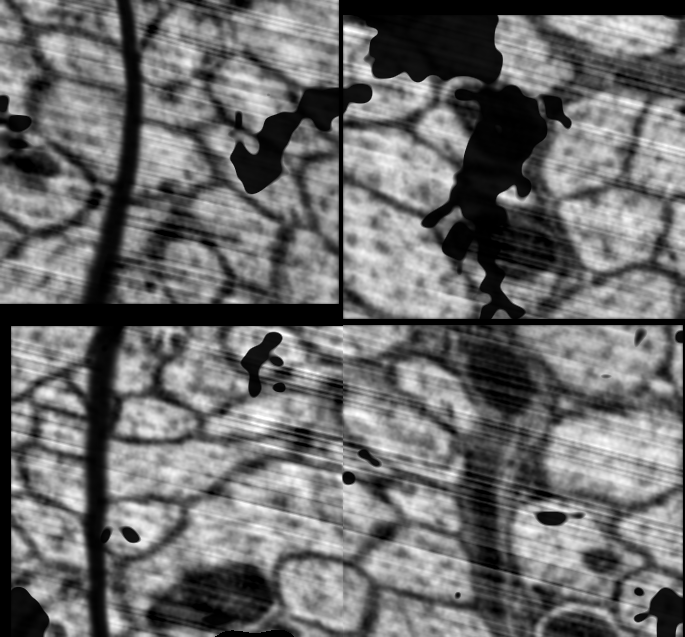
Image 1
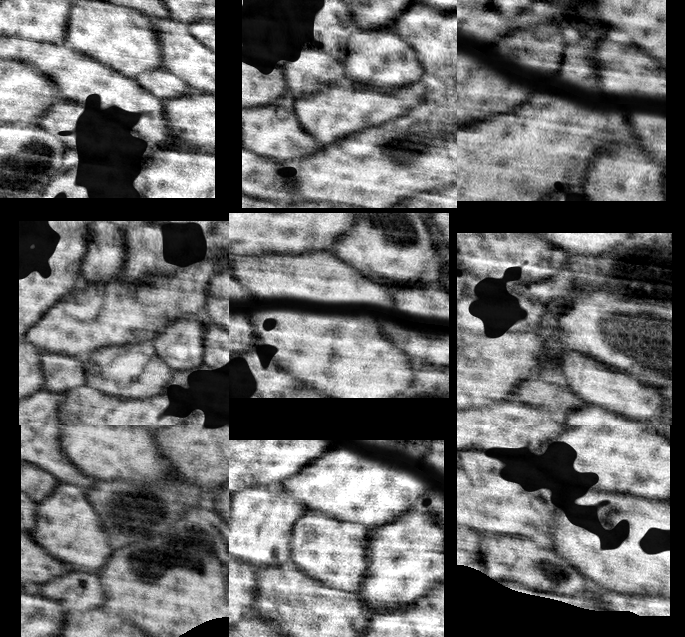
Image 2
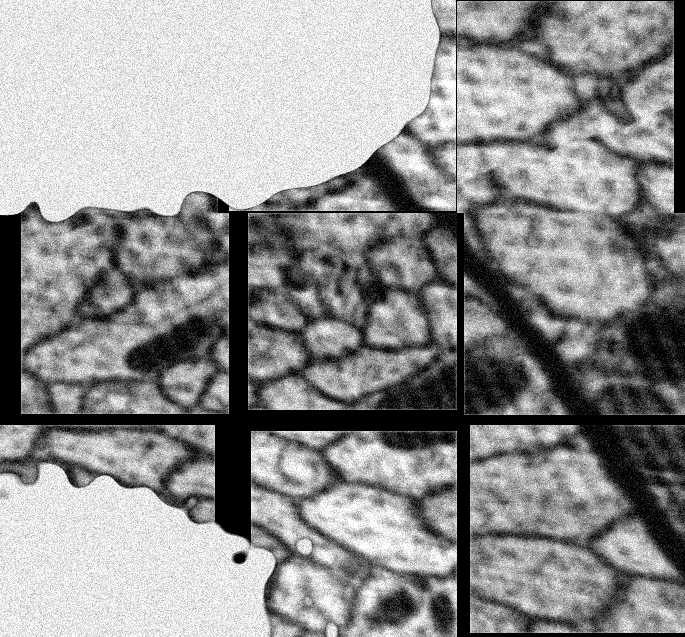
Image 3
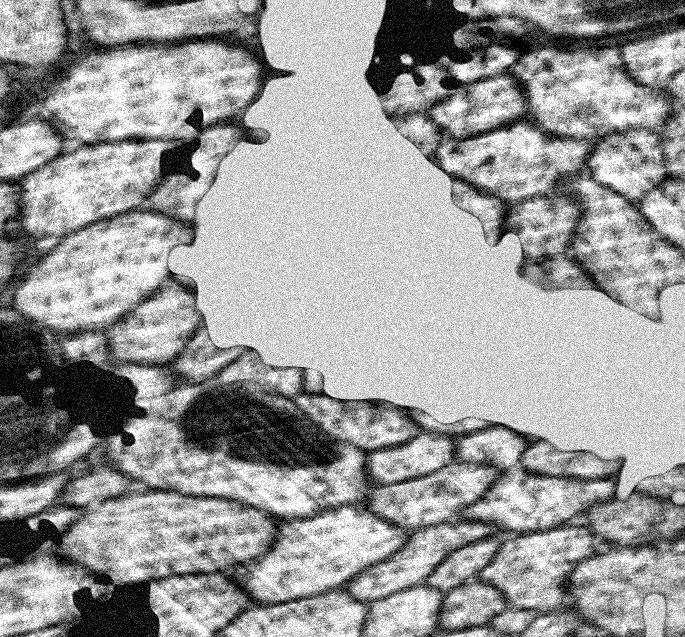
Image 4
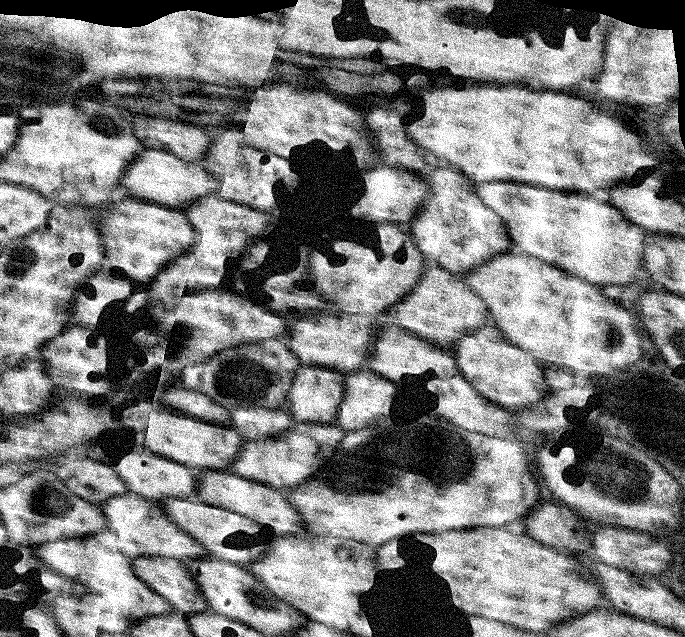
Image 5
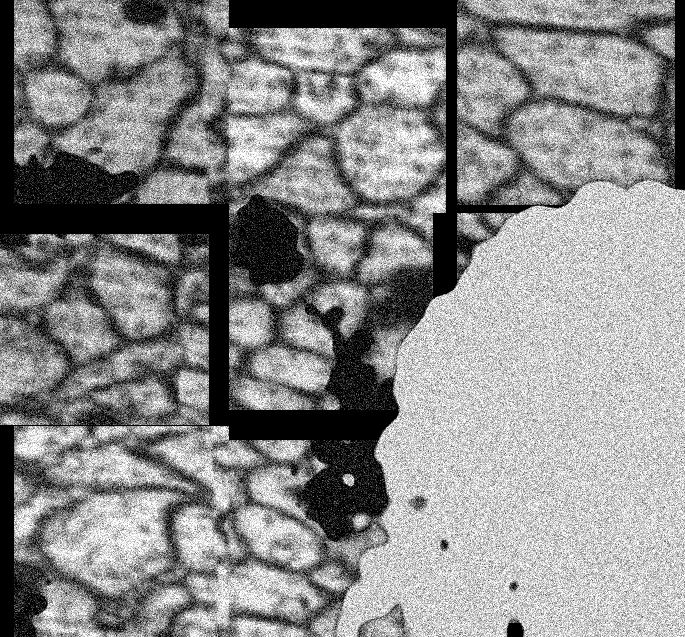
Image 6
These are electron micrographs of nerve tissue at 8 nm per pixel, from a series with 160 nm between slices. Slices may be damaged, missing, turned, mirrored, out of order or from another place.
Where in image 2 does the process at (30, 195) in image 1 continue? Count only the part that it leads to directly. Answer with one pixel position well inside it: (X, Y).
(409, 558)

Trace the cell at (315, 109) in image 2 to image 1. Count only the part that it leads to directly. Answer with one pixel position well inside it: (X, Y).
(144, 418)

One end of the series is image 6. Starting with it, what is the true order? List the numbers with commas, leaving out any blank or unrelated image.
6, 5, 4, 3, 2, 1

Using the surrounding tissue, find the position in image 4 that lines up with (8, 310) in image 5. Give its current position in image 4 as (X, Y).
(609, 250)

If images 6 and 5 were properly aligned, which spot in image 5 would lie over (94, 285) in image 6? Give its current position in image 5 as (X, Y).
(82, 366)

